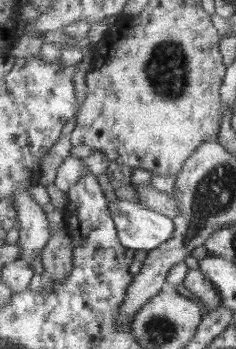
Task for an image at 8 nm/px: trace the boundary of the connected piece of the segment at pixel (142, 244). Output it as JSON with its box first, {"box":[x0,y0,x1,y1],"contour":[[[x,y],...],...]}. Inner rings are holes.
{"box":[109,200,175,251],"contour":[[[115,200],[109,203],[109,209],[117,223],[117,230],[121,243],[129,249],[151,251],[158,248],[163,242],[170,240],[175,231],[175,222],[160,211],[146,207],[142,202],[130,200]]]}

